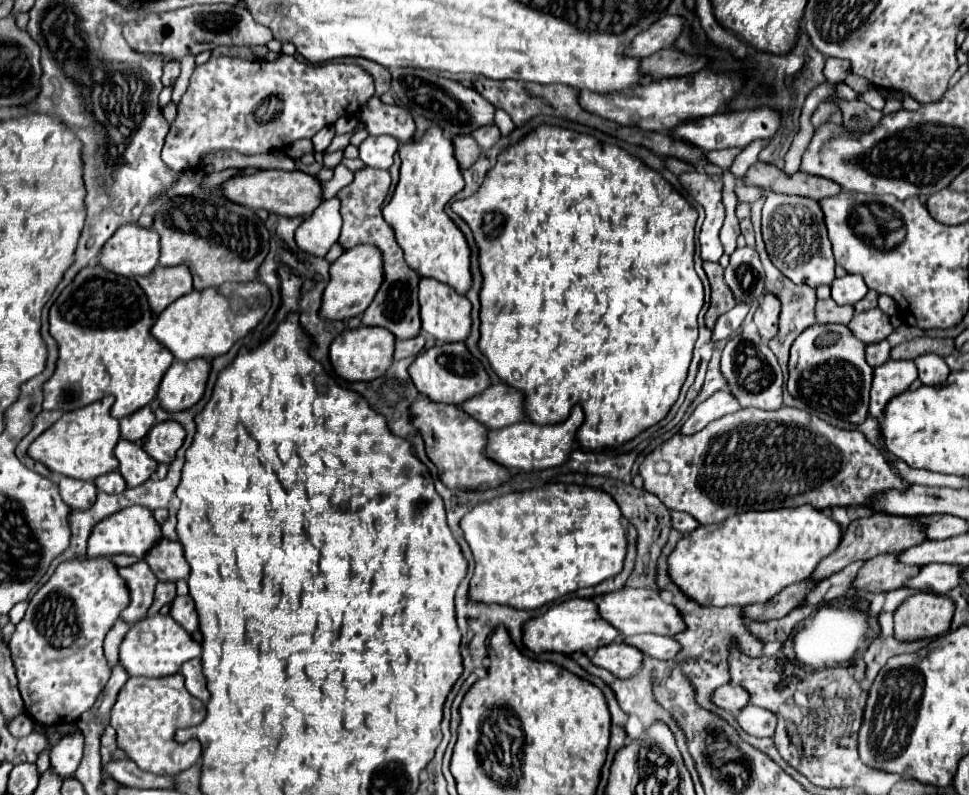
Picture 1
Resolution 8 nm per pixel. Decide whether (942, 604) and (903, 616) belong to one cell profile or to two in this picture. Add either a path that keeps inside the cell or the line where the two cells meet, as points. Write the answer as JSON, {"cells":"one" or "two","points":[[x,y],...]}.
{"cells":"one","points":[[920,598]]}

